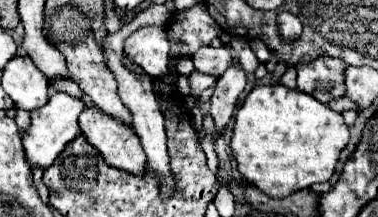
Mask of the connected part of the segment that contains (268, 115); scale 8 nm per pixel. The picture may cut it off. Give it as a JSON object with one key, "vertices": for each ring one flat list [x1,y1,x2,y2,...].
{"vertices":[[259,84,255,86,241,108,235,114,231,148,237,158,239,172,247,182,253,182,261,192,271,198,285,198,297,190,309,188,315,182,327,182,335,172,341,150,349,142,349,128,341,114,315,100,311,94,291,90,283,84]]}

